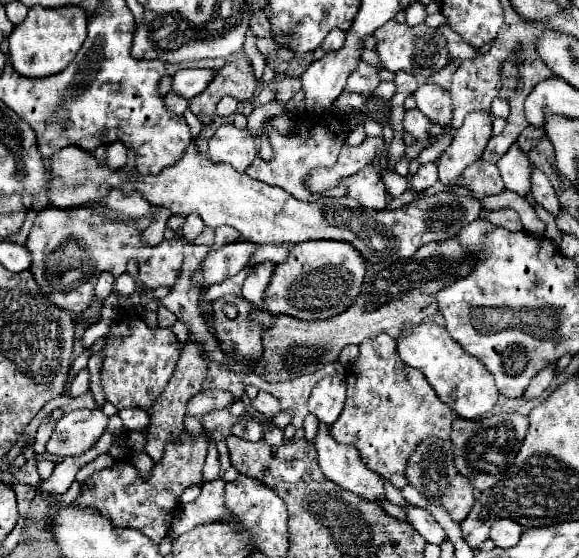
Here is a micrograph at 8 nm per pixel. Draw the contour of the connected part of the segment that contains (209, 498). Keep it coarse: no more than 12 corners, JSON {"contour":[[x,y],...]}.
{"contour":[[224,479],[201,486],[174,511],[170,539],[196,525],[224,521]]}

